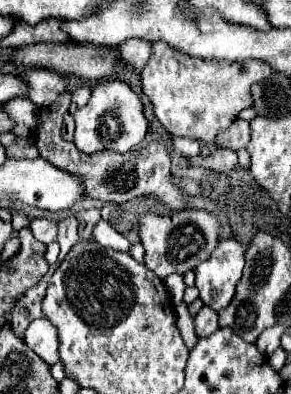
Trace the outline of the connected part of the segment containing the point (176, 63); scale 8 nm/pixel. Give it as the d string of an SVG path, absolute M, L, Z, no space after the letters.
M165 42L153 44L153 54L141 72L143 92L153 102L153 112L173 136L189 136L201 140L203 146L231 126L237 114L253 106L251 84L271 74L269 64L261 60L245 60L245 64L229 64L215 60L197 60L175 52Z

